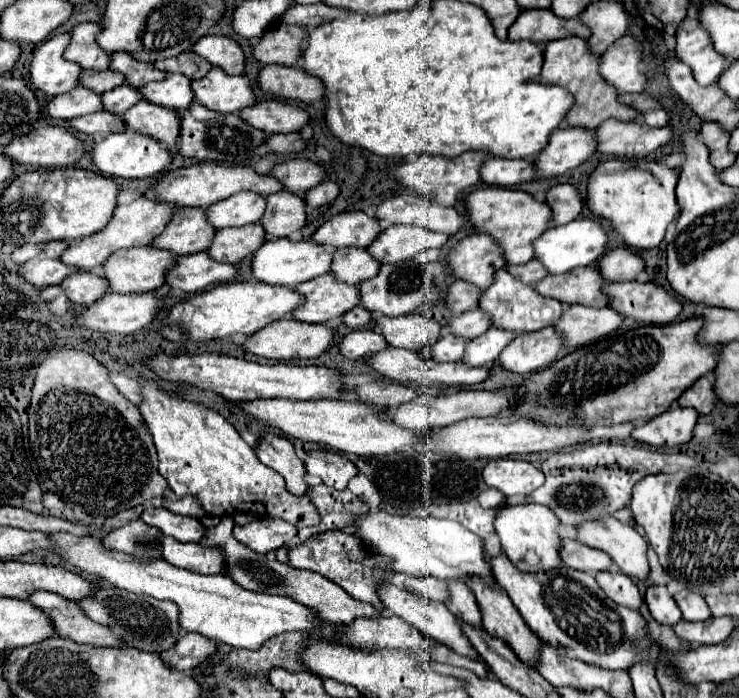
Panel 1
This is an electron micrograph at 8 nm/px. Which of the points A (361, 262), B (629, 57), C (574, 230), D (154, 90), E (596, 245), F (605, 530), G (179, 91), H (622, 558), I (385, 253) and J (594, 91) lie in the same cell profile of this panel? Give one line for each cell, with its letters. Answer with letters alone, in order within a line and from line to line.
A
B
C E
D G
F H
I
J

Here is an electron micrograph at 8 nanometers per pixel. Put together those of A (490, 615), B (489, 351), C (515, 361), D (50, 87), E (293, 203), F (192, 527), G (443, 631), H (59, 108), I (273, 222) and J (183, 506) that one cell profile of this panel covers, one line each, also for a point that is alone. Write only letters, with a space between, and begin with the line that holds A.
A
B
C
D
E I
F
G
H
J

